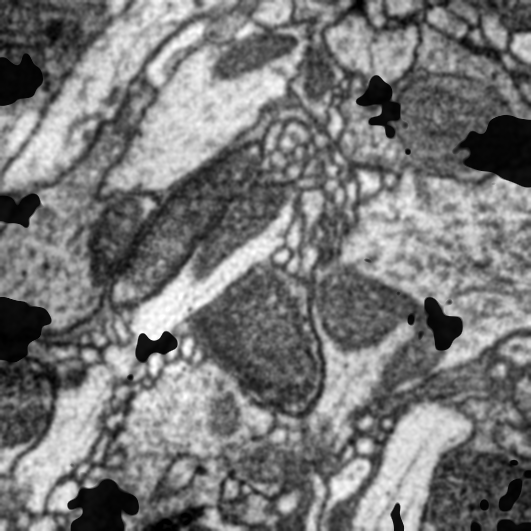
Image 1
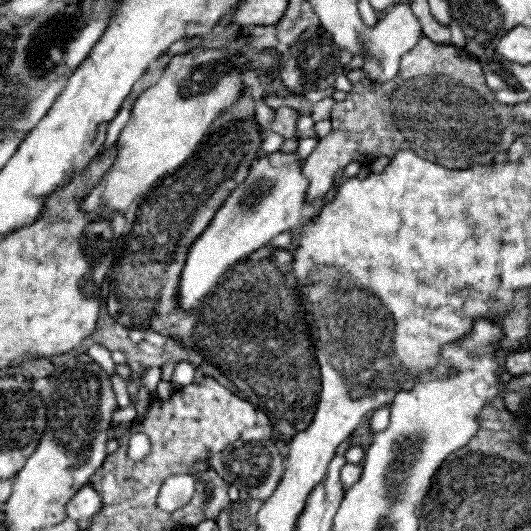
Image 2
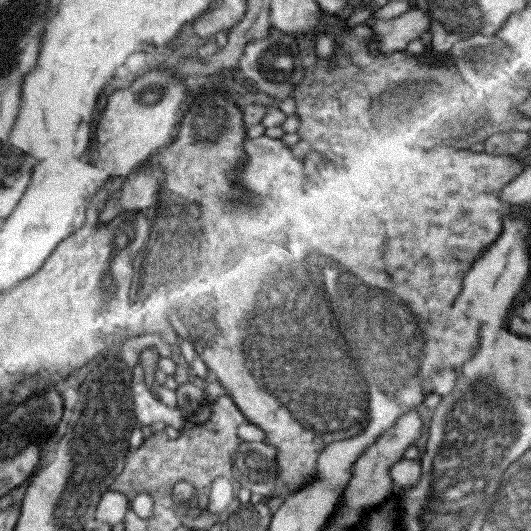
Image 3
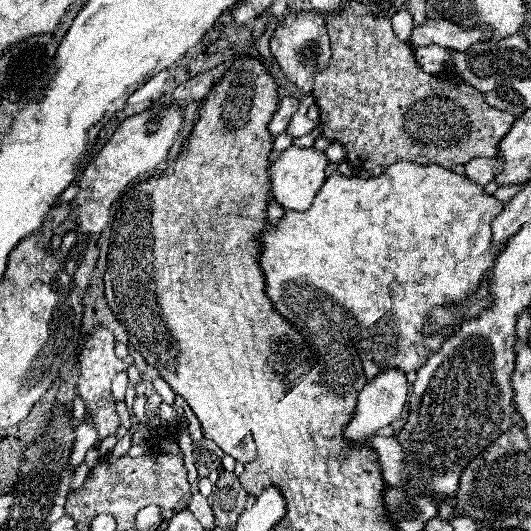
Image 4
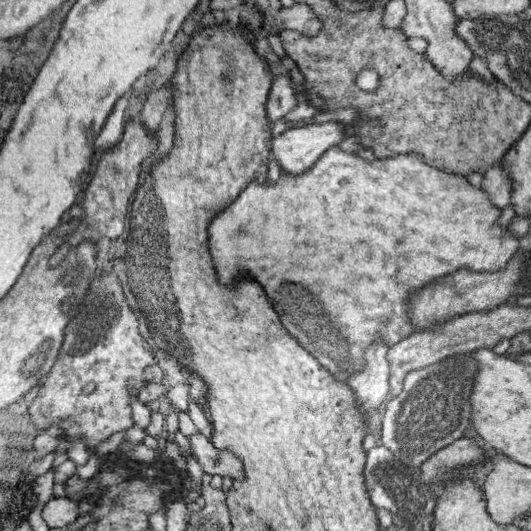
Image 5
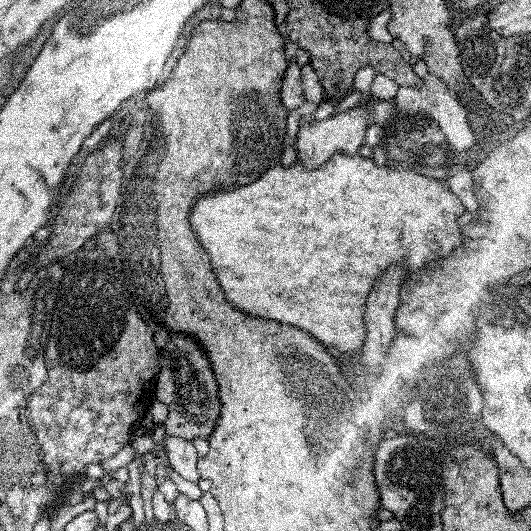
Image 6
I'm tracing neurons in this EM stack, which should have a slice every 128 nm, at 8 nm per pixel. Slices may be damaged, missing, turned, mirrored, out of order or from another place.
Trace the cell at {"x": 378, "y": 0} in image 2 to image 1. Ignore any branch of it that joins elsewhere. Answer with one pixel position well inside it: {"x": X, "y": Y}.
{"x": 403, "y": 2}

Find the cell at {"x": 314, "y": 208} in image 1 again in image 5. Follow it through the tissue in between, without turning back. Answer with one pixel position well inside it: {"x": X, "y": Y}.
{"x": 455, "y": 126}

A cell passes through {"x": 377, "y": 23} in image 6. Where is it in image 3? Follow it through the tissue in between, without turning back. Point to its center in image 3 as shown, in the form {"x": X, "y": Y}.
{"x": 394, "y": 9}

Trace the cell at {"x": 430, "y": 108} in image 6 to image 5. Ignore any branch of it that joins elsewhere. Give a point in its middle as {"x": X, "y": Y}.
{"x": 429, "y": 15}

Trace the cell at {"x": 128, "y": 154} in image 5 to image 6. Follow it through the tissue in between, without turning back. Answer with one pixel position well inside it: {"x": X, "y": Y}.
{"x": 94, "y": 197}

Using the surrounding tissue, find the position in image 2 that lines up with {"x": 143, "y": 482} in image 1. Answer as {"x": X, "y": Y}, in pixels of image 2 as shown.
{"x": 162, "y": 480}

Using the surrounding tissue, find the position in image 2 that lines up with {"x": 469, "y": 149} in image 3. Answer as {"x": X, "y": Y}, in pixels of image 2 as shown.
{"x": 479, "y": 160}

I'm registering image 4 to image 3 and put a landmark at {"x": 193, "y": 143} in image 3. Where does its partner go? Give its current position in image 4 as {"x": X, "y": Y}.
{"x": 205, "y": 170}

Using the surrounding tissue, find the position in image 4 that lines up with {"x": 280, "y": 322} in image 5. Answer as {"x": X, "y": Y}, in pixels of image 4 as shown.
{"x": 275, "y": 316}

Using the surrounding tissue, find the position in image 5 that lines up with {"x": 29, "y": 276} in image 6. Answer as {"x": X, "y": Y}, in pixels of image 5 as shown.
{"x": 49, "y": 267}

